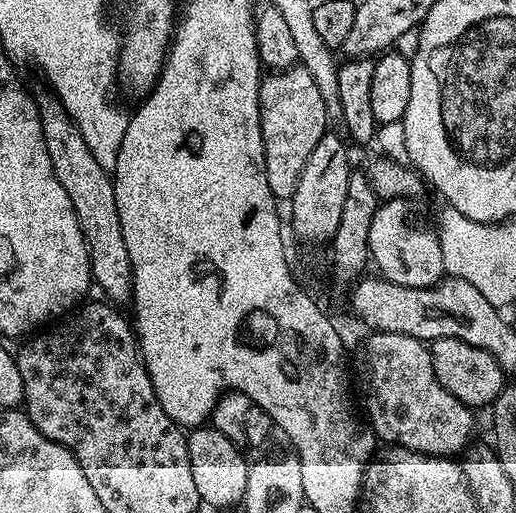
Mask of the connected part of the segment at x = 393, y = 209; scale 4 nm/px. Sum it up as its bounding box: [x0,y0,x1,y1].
[369,198,444,288]

